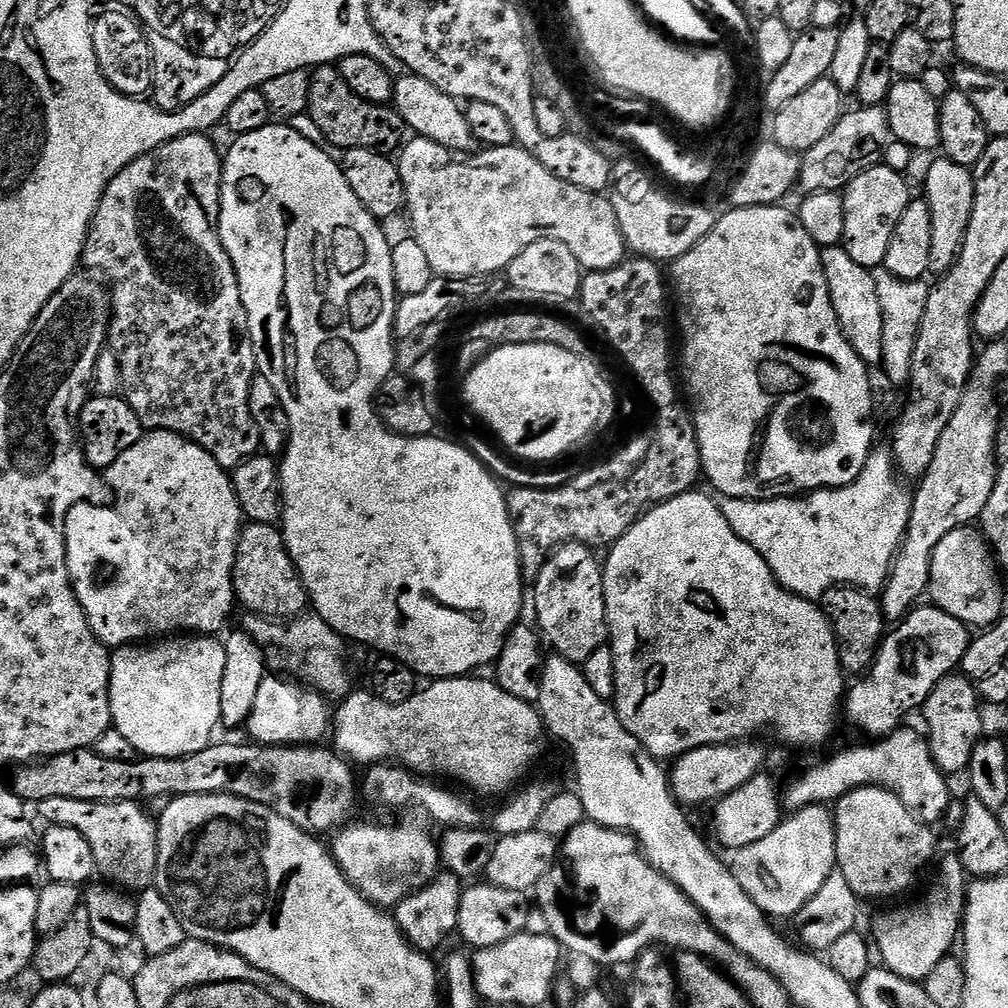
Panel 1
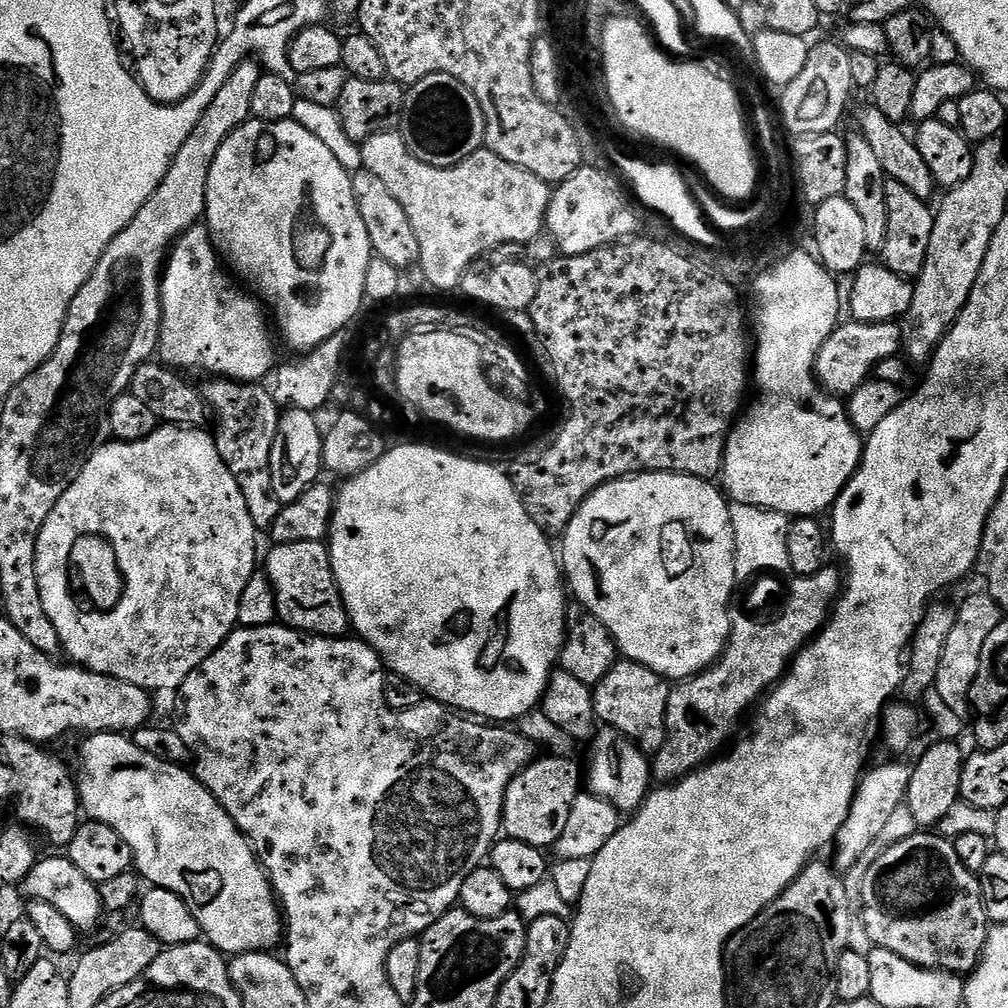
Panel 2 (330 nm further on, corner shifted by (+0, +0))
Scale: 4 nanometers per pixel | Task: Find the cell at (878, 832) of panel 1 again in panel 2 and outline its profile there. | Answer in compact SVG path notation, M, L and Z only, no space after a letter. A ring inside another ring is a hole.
M920 834L924 836L908 836L905 840L900 840L897 844L892 844L868 869L864 872L864 881L860 884L860 900L864 903L864 928L868 931L871 942L877 948L885 948L902 958L906 962L917 964L919 968L934 968L941 972L954 972L957 974L971 974L976 968L977 962L984 949L984 943L988 937L990 921L988 912L984 909L984 895L980 889L980 881L977 873L972 872L960 861L960 856L956 853L957 845L953 841L945 840L939 834Z

